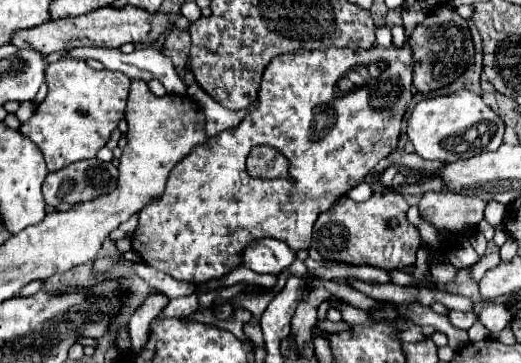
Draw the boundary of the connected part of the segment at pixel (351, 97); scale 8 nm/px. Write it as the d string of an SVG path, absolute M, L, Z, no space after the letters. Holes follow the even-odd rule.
M408 41L402 47L392 43L388 49L352 51L332 47L326 51L294 51L274 57L262 75L258 107L238 127L210 137L206 145L198 145L186 161L180 161L170 171L162 199L158 197L154 205L146 205L140 213L138 227L132 233L132 249L136 253L140 251L140 257L148 265L194 285L218 279L236 269L242 249L260 237L280 239L294 251L308 249L312 225L318 215L330 209L348 189L362 183L374 165L396 149L402 117L412 103L412 67L414 59ZM254 145L270 145L288 155L288 177L250 177L246 157Z

